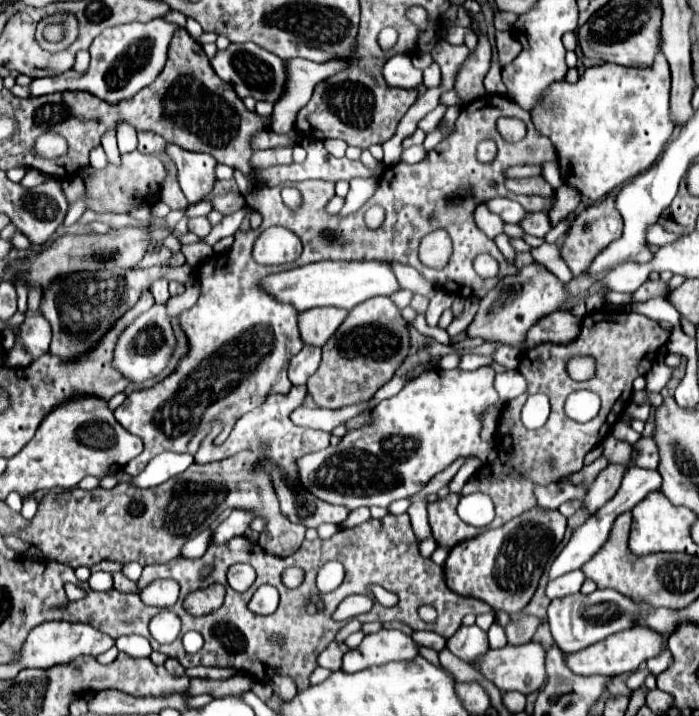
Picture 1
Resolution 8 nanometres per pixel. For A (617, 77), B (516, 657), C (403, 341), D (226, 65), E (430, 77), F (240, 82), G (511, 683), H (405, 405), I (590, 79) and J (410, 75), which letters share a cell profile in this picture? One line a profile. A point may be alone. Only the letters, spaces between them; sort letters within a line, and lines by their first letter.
A I
B G
C
D F
E
H
J

